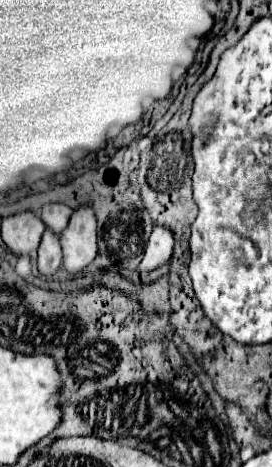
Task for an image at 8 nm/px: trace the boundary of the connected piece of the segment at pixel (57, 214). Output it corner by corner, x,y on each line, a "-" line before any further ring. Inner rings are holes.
49,203
41,211
41,221
47,229
51,229
55,235
61,235
65,227
69,225
69,219
73,215
73,209
63,203

